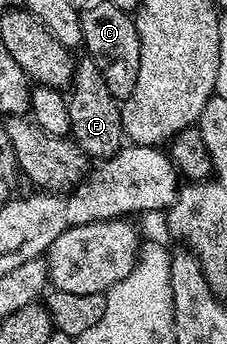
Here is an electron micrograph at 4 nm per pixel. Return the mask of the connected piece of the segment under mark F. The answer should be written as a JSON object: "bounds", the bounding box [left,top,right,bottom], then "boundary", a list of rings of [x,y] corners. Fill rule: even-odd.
{"bounds":[69,54,124,162],"boundary":[[[87,54],[81,55],[73,67],[72,84],[69,89],[70,137],[82,148],[85,155],[96,162],[112,158],[124,144],[124,126],[121,124],[121,103],[108,89],[98,66]]]}

